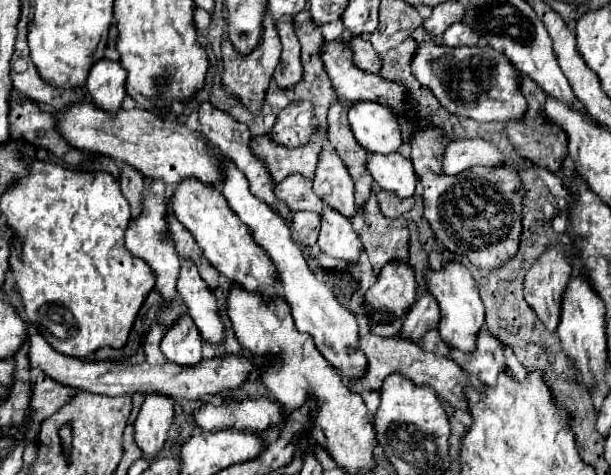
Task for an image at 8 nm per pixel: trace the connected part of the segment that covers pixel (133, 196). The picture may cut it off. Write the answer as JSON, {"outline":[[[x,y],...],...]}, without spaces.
{"outline":[[[122,164],[120,188],[122,188],[122,194],[126,196],[126,200],[130,202],[134,216],[138,216],[138,210],[140,210],[138,206],[142,202],[142,182],[144,182],[144,176],[140,170],[134,170],[134,166]]]}

